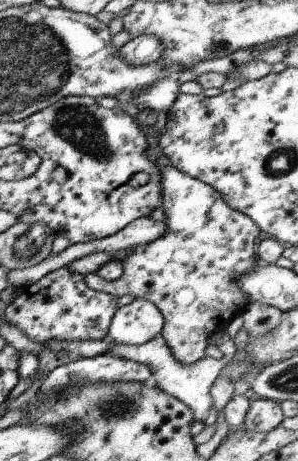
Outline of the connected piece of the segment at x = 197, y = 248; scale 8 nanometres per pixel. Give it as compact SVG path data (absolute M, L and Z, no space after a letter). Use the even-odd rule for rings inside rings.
M147 147L146 153L161 171L161 206L166 231L150 243L126 250L126 257L122 259L122 275L118 279L105 281L93 272L84 275L83 281L90 289L116 298L130 295L150 301L162 315L164 325L159 335L170 349L170 355L182 365L193 365L205 357L204 349L211 335L225 329L230 319L240 314L249 303L246 293L236 285L236 277L248 273L259 263L254 254L254 239L259 235L259 230L246 215L230 209L209 185L179 172L158 147L154 150Z

